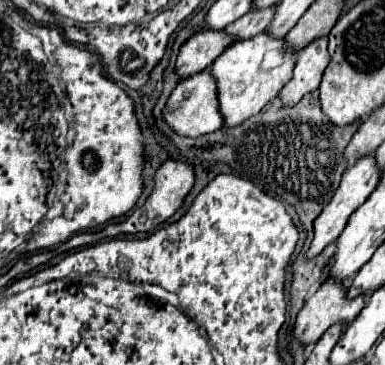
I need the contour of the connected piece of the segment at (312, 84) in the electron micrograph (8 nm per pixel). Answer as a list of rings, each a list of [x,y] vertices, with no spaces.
[[[319,37],[311,41],[307,47],[303,47],[297,53],[295,63],[295,75],[293,79],[281,89],[279,97],[285,105],[293,105],[301,101],[303,95],[313,93],[319,83],[325,67],[329,65],[329,53],[327,53],[327,37]]]

